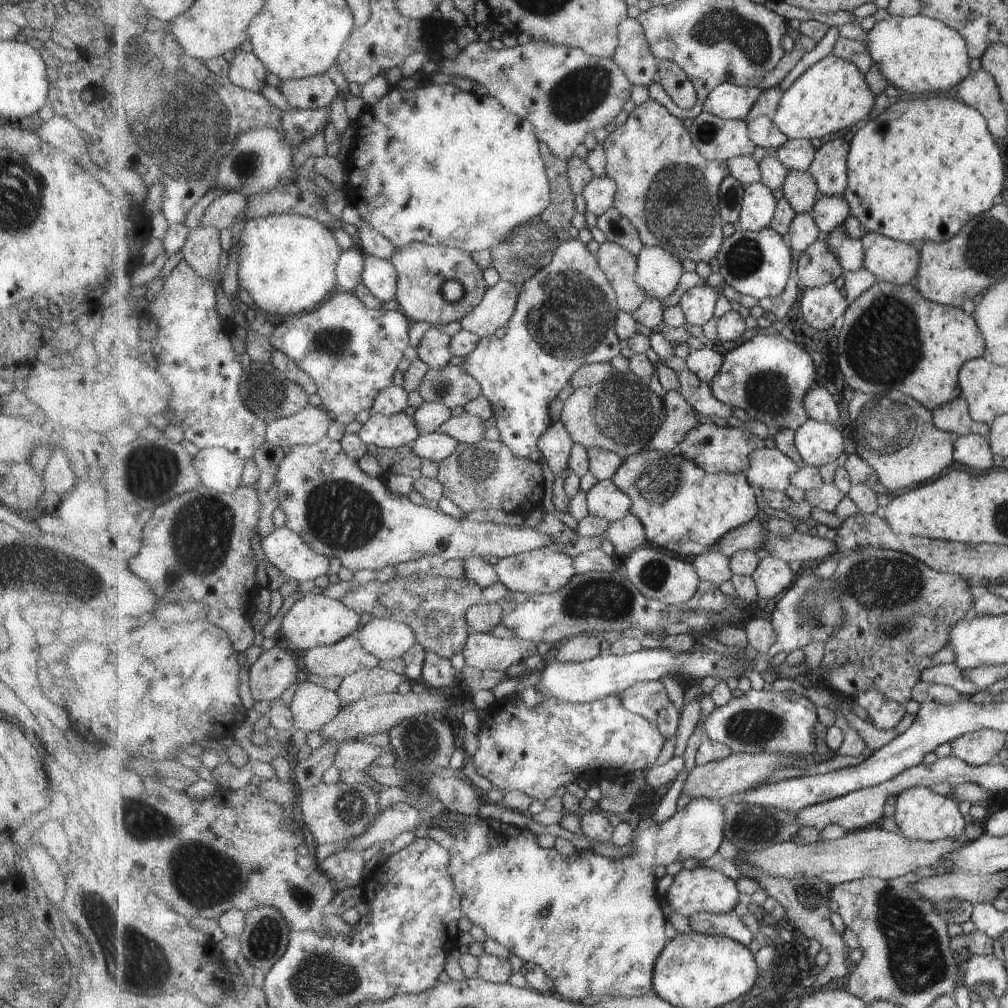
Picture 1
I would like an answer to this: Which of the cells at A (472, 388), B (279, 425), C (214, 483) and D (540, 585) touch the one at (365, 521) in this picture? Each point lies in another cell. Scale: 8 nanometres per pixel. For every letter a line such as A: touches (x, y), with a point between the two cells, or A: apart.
A: apart
B: touches (308, 445)
C: apart
D: touches (524, 552)

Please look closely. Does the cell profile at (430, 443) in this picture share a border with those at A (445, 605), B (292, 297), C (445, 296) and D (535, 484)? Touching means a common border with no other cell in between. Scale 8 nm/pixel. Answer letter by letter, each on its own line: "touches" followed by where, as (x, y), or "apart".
A: apart
B: apart
C: apart
D: touches (450, 454)

